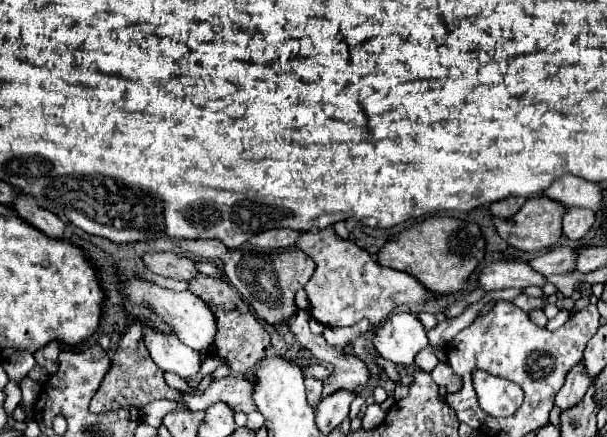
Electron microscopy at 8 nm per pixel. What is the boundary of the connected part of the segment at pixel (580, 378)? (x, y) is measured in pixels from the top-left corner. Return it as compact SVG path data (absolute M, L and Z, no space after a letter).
M582 365L574 367L574 371L570 371L570 375L566 375L566 383L554 397L554 405L560 411L576 407L584 399L588 387L590 387L590 379L586 379L586 375L582 375Z

